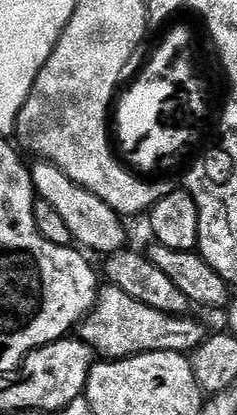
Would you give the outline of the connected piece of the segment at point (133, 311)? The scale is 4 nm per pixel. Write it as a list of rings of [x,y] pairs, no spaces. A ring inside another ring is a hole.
[[[105,285],[98,290],[97,304],[79,324],[79,338],[98,356],[112,361],[152,351],[192,353],[205,342],[207,331],[193,317],[165,315],[159,309],[151,309],[151,305],[135,301],[135,297],[127,297],[123,289]]]

